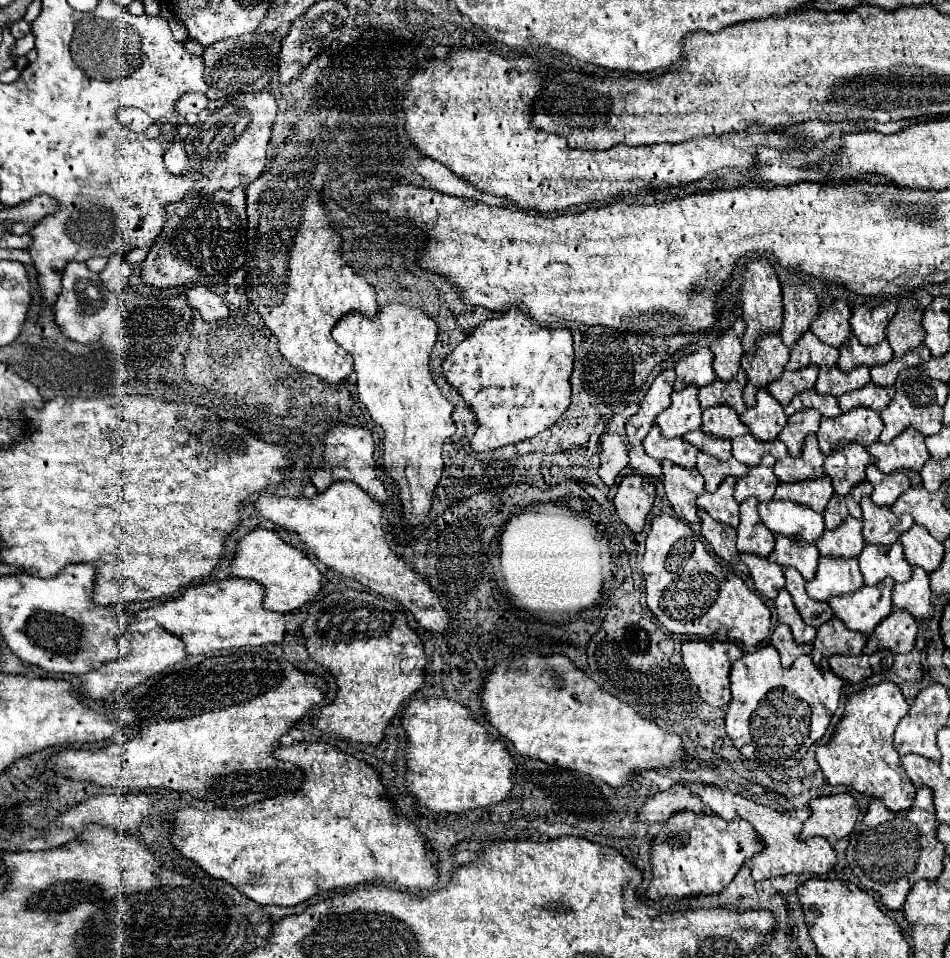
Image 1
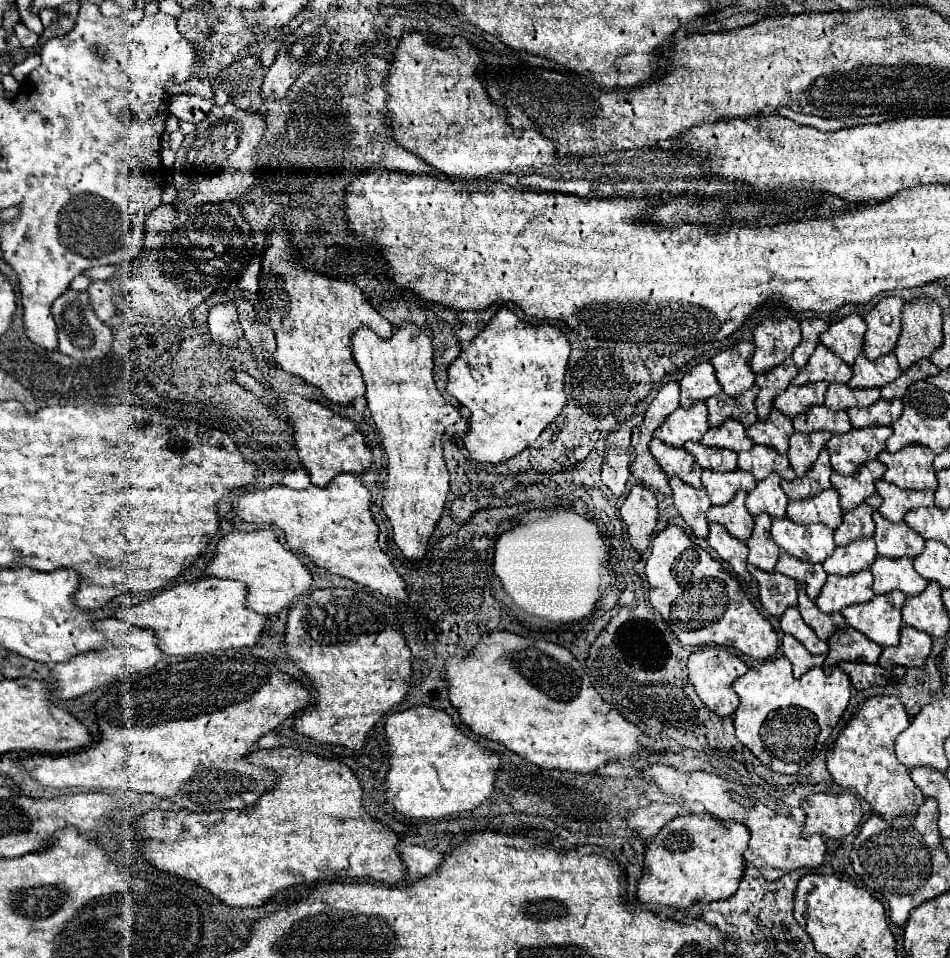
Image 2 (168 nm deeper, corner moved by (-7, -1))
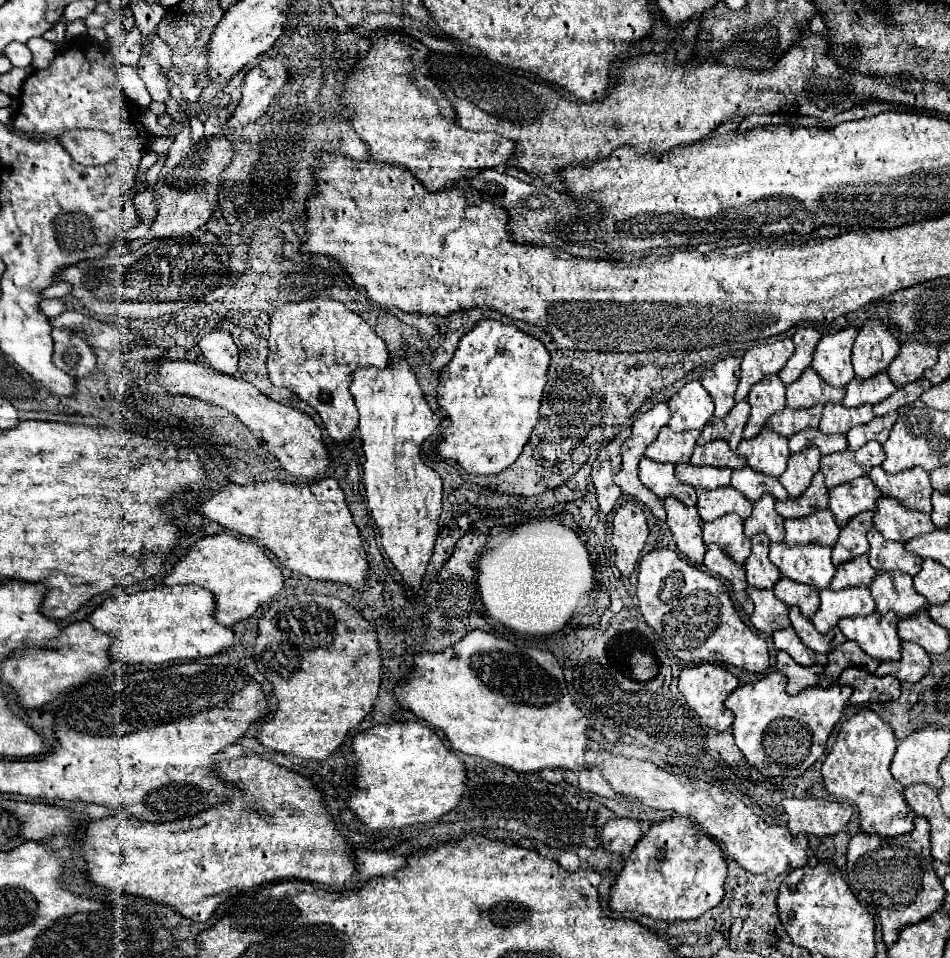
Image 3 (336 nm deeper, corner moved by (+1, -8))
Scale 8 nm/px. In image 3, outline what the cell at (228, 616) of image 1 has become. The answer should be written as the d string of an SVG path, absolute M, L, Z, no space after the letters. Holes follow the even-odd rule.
M159 586L147 592L137 592L131 596L119 596L113 600L107 600L103 606L95 608L89 616L89 622L99 628L101 632L113 636L113 648L111 656L119 662L127 664L163 664L171 660L197 660L197 658L209 658L215 656L235 642L233 628L227 628L217 622L215 618L215 598L213 592L201 588L201 586Z

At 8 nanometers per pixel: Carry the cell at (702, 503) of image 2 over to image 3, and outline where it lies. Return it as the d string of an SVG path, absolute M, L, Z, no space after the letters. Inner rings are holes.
M673 496L663 500L667 510L667 526L677 542L677 548L693 562L701 564L705 556L705 542L701 538L701 516L695 506L685 506L677 502Z

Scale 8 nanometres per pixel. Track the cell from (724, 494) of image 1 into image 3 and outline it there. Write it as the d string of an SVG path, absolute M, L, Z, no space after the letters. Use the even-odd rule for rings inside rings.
M725 514L713 522L703 524L705 544L715 542L723 552L727 552L735 562L743 564L751 552L749 538L743 534L743 520L737 514Z

